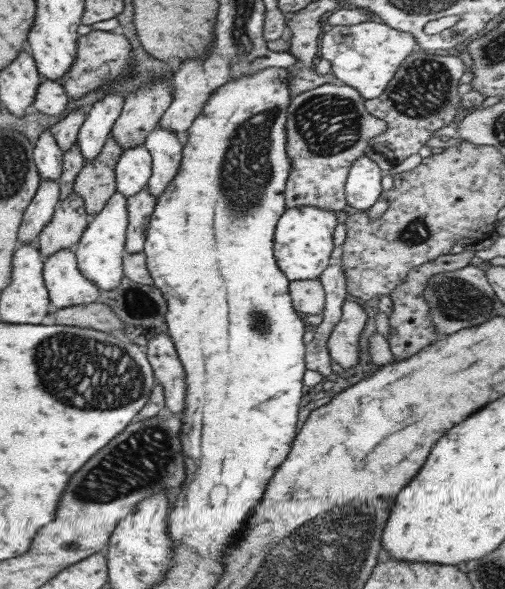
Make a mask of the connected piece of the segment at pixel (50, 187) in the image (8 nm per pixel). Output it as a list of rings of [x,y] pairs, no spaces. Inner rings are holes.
[[[40,181],[38,184],[38,188],[32,196],[32,200],[28,203],[28,208],[26,208],[26,212],[22,214],[20,226],[18,226],[18,244],[35,244],[38,238],[38,234],[40,234],[40,230],[50,222],[50,218],[52,218],[52,214],[54,212],[55,206],[59,201],[59,186],[58,183],[54,182],[43,182]]]

